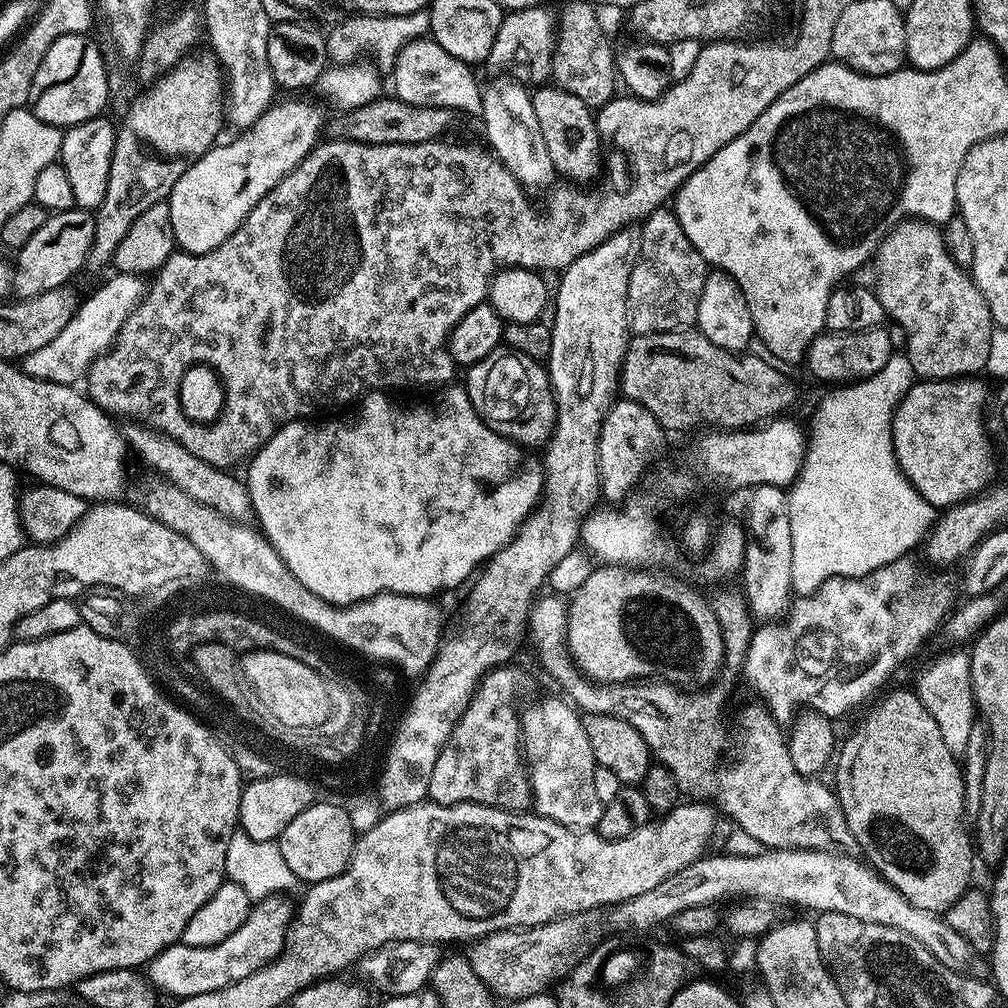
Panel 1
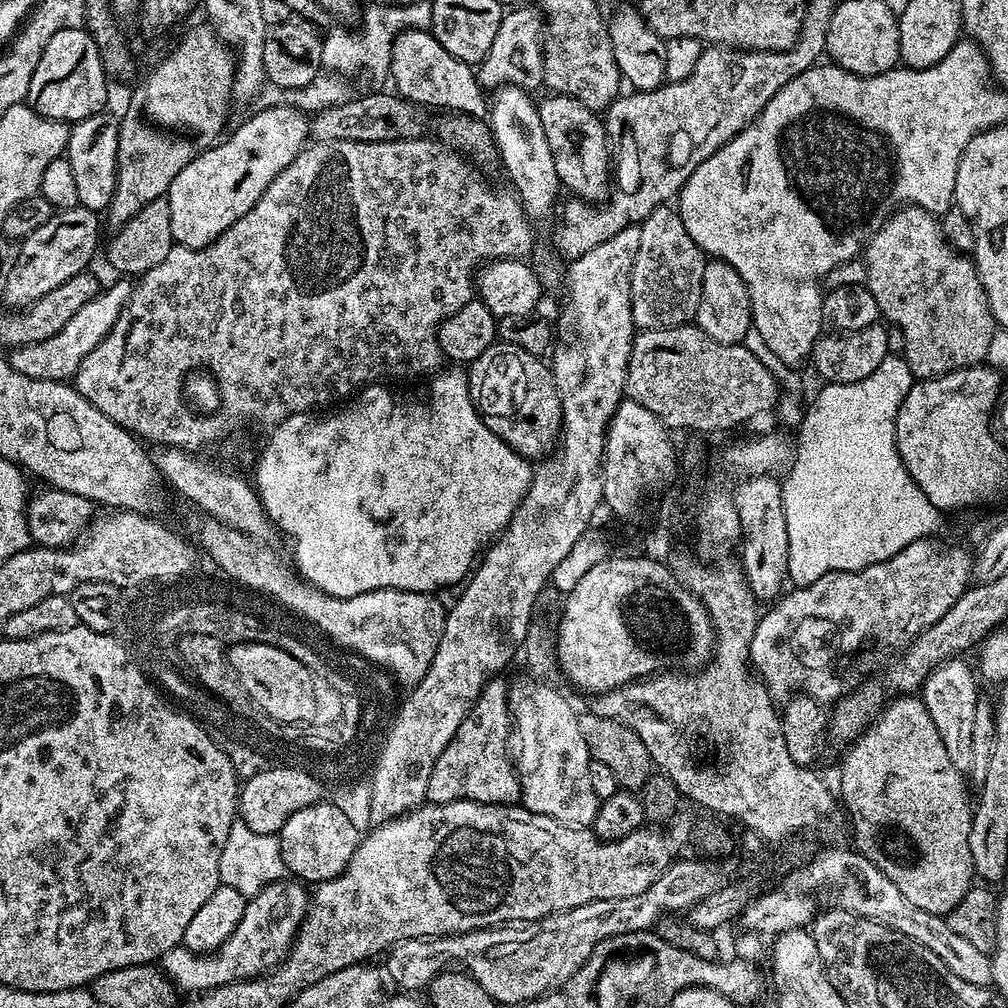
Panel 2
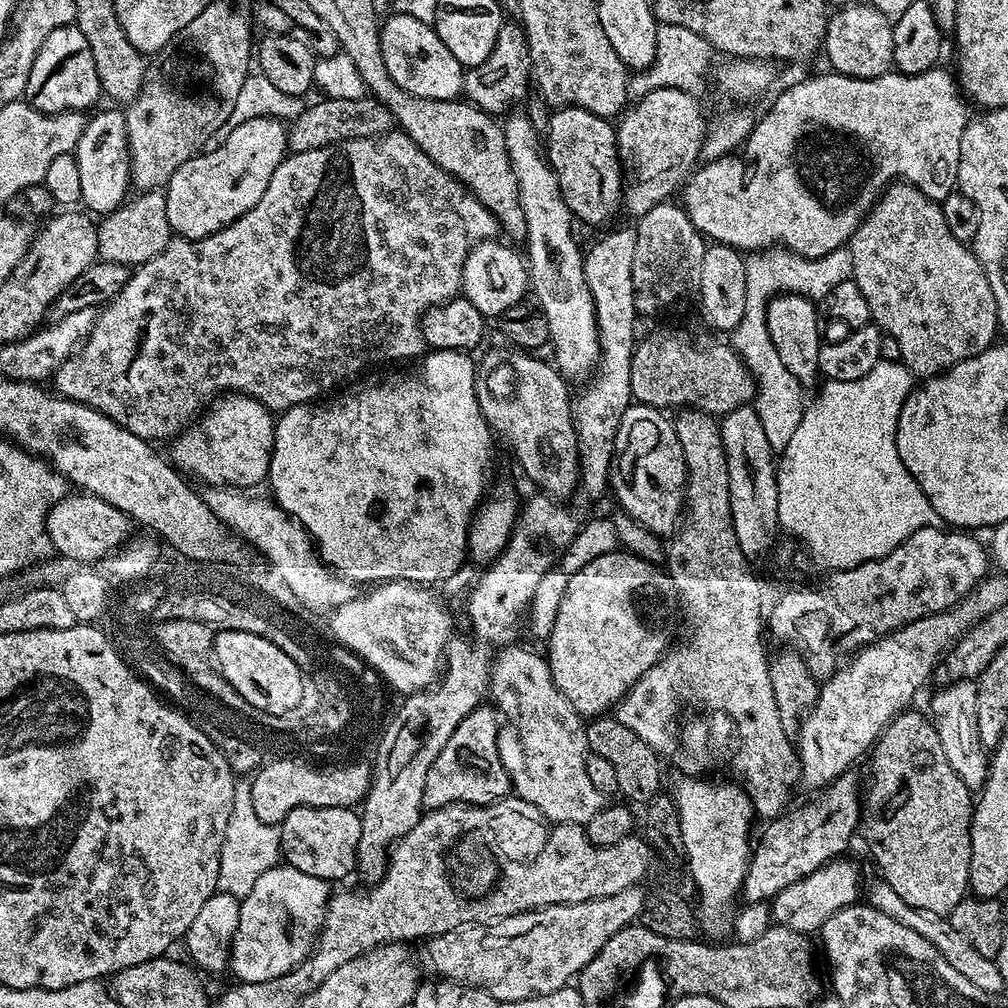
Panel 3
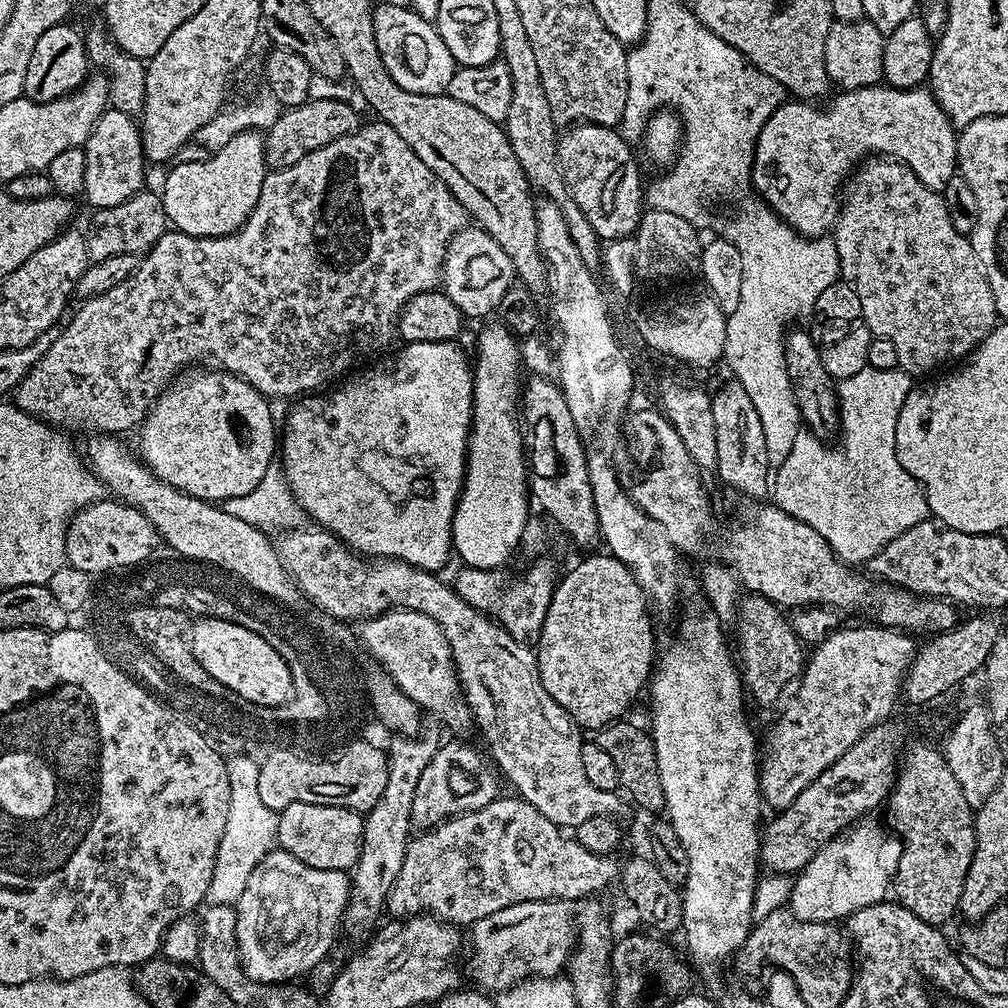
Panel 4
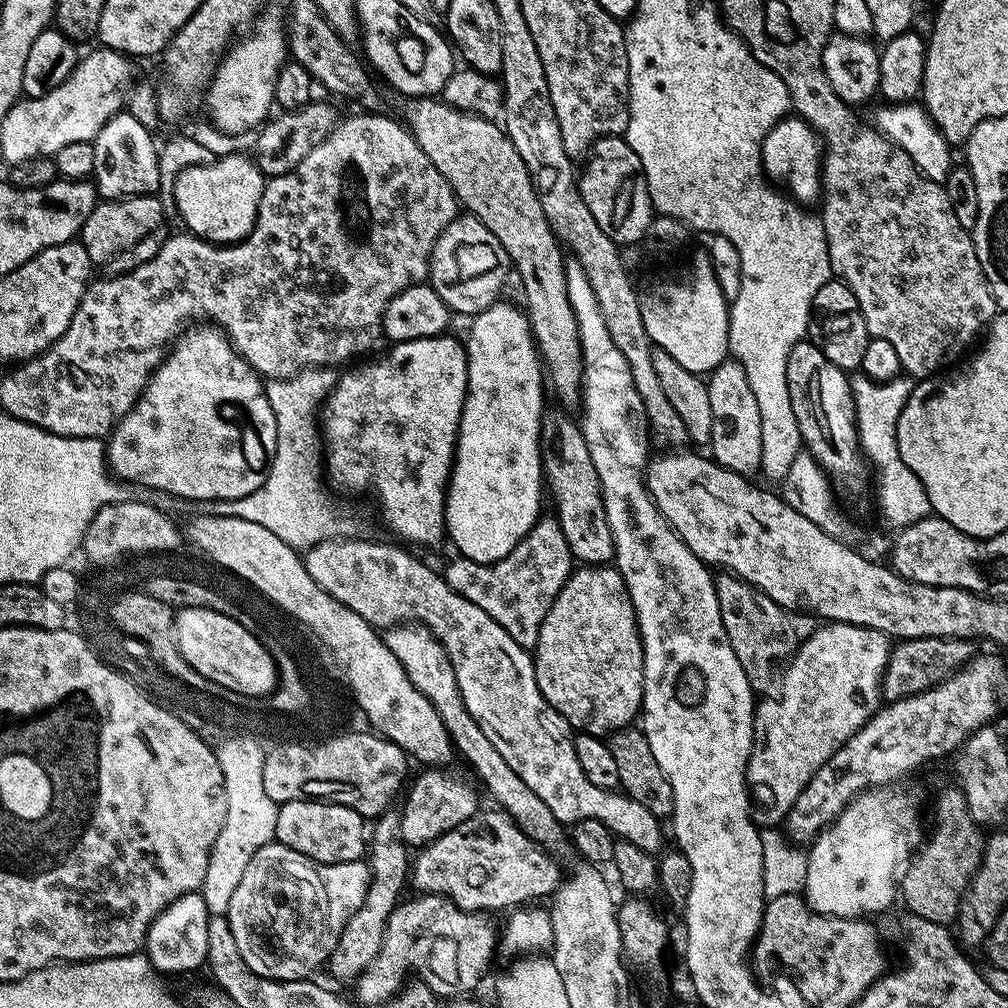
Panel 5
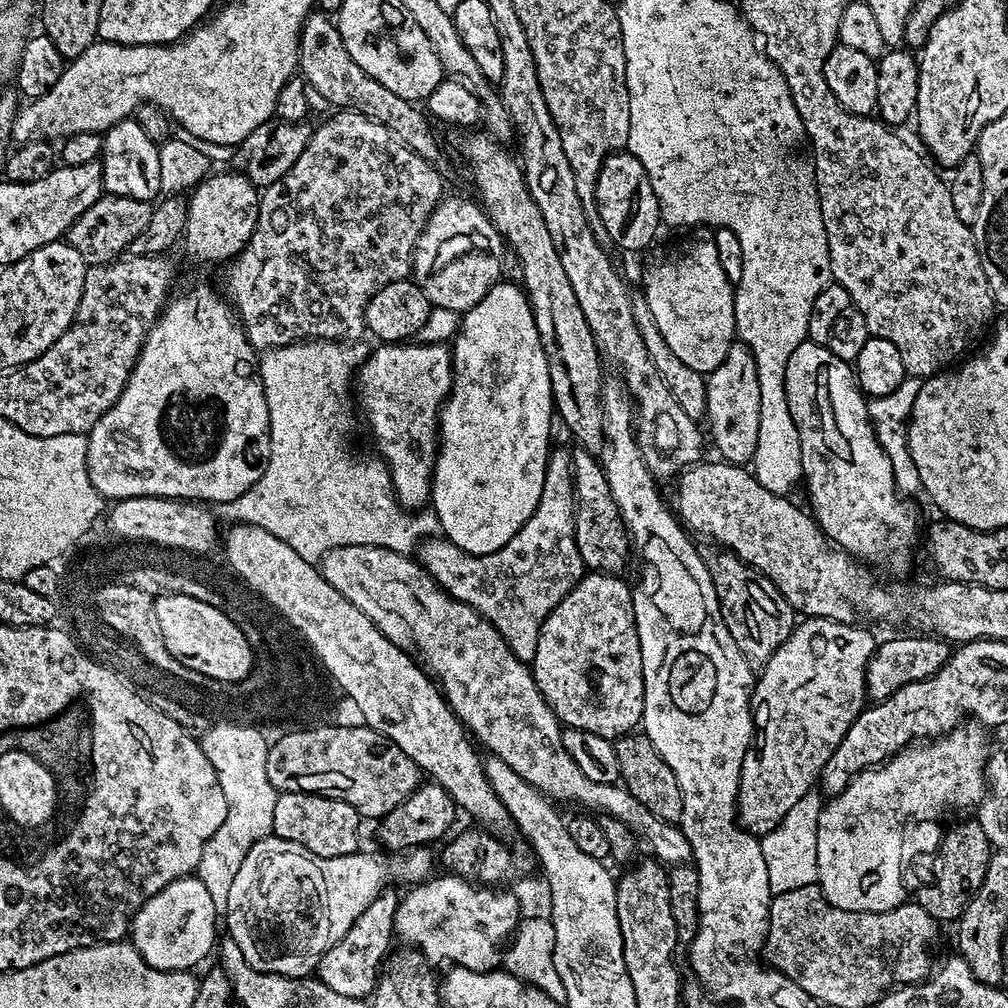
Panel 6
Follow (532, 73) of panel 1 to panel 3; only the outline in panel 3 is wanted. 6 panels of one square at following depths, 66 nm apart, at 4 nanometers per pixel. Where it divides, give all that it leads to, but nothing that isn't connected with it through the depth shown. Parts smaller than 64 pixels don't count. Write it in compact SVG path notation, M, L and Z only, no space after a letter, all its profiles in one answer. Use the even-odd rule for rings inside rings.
M508 22L500 30L494 50L488 55L486 62L465 71L462 96L467 103L481 108L489 116L500 118L509 111L508 106L525 94L528 84L530 86L530 75L528 39L524 37L523 27L519 23Z

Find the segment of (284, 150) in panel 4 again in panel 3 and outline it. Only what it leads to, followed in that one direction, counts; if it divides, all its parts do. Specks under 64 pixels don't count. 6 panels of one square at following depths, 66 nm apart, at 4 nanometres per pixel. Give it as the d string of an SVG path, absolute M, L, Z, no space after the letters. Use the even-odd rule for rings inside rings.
M365 94L360 98L320 98L320 101L309 103L308 109L298 114L296 120L287 125L288 152L305 152L306 150L318 150L322 146L337 144L343 140L357 140L358 138L370 138L382 136L385 132L391 132L394 128L394 117L382 102L372 99Z

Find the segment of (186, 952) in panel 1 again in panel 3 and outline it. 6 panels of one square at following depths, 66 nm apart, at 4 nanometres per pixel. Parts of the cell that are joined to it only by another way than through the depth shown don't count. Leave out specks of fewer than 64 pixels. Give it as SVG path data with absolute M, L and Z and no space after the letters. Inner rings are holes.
M286 862L266 870L254 882L254 890L240 900L238 930L230 953L230 972L237 976L235 979L242 984L257 984L295 970L312 953L329 895L329 881L302 874Z

